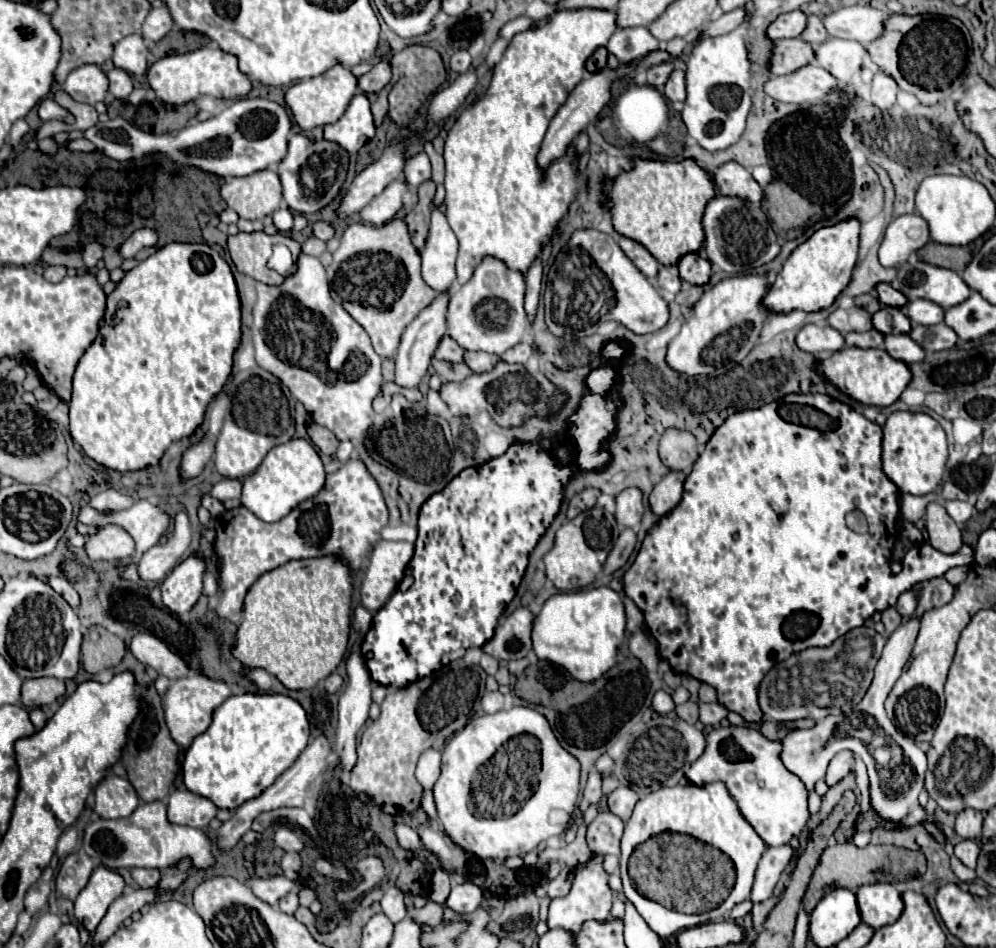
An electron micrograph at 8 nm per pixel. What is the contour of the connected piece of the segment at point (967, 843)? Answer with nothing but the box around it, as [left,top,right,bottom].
[954,840,980,868]

